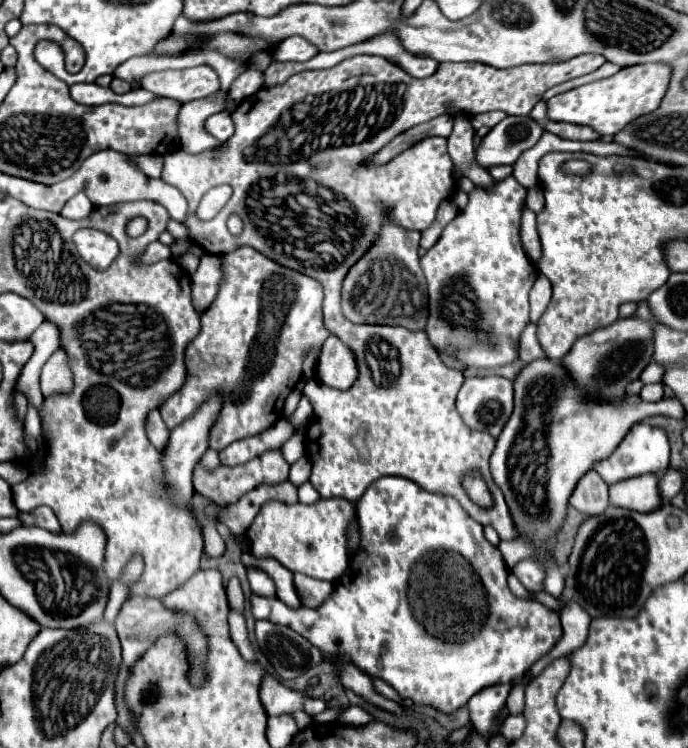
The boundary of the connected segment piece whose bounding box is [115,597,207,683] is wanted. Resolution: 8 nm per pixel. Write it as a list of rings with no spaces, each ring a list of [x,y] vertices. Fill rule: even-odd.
[[[129,597],[121,609],[119,609],[119,615],[115,619],[115,629],[117,629],[117,635],[119,635],[119,641],[121,641],[121,653],[123,653],[123,663],[127,667],[131,667],[155,641],[157,637],[161,637],[163,633],[167,631],[173,631],[173,633],[179,633],[179,635],[187,635],[191,639],[191,647],[193,647],[193,653],[195,653],[195,665],[193,665],[193,683],[201,683],[203,681],[203,659],[205,657],[205,651],[207,651],[207,645],[205,645],[205,639],[197,633],[197,627],[193,625],[191,619],[187,617],[177,617],[173,613],[169,613],[169,609],[165,609],[161,605],[159,599],[149,599],[149,597]]]

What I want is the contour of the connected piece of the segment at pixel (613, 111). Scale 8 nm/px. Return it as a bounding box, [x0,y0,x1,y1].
[547,63,671,135]

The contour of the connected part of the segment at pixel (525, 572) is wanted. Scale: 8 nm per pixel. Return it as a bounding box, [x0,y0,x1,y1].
[511,559,545,591]

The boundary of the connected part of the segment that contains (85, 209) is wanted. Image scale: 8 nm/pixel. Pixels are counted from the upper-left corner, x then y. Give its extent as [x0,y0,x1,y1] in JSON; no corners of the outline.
[61,193,93,219]

